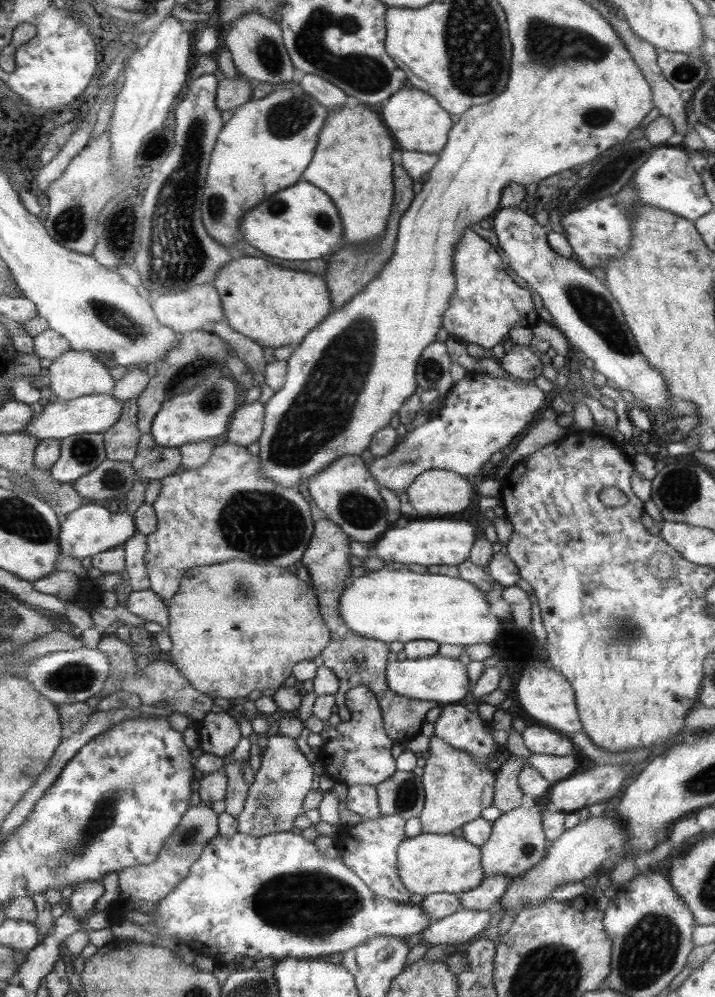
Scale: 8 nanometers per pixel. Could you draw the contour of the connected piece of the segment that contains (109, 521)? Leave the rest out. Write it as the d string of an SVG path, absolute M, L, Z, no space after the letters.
M86 501L80 508L60 518L59 547L61 554L82 560L86 556L93 557L102 551L122 547L134 532L136 532L134 519L124 507L112 512L104 503Z

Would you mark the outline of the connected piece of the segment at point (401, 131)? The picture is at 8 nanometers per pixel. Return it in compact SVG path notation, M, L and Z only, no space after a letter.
M403 86L398 92L392 94L384 102L382 118L399 150L428 154L441 152L447 143L448 133L454 126L450 113L444 110L433 96L414 86L412 88Z

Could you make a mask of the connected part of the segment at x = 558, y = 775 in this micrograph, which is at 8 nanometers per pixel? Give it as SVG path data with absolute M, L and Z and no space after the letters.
M531 754L529 766L538 771L549 783L567 779L577 770L573 755L557 756L550 754Z

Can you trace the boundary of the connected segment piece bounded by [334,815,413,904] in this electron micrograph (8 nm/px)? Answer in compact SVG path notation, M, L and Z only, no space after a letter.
M383 815L378 820L362 821L354 827L338 826L338 838L334 840L339 859L353 870L373 893L390 900L408 904L413 895L401 881L397 869L397 848L406 838L404 818Z

